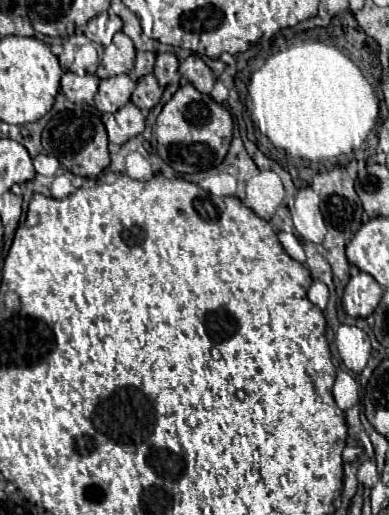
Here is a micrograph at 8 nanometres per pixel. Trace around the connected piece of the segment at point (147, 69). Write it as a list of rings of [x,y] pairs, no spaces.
[[[138,52],[134,74],[136,74],[138,78],[140,78],[140,76],[146,76],[146,74],[152,72],[152,66],[154,66],[154,54],[150,54],[150,52]]]

